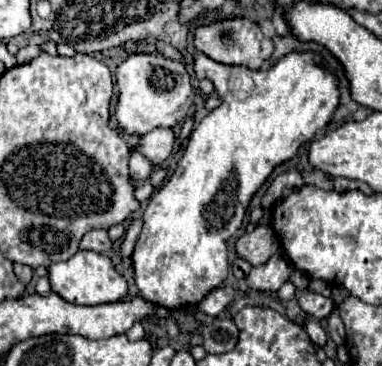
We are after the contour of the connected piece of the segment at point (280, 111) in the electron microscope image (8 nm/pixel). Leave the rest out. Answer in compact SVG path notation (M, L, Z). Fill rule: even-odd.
M291 51L269 69L257 71L241 65L223 65L203 53L195 53L193 69L199 79L207 77L213 81L221 105L195 125L175 173L165 185L153 191L143 215L143 231L131 257L135 283L143 299L167 309L197 305L225 281L229 273L227 239L243 223L253 193L279 163L291 159L303 143L309 143L329 125L341 97L337 75L323 65L323 57L315 51Z

